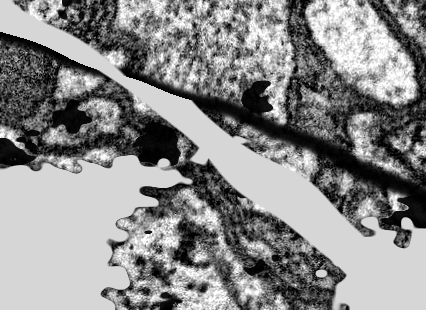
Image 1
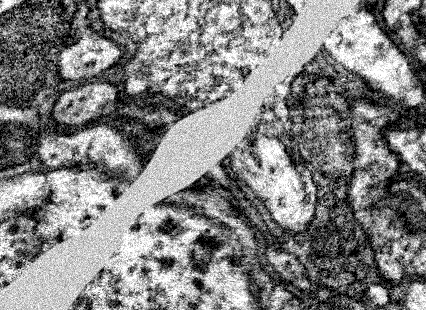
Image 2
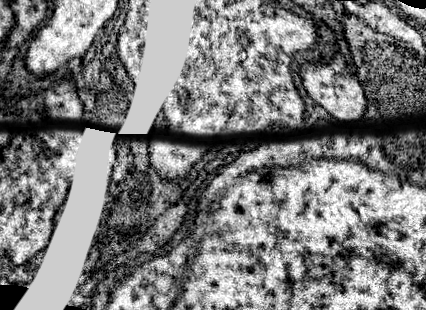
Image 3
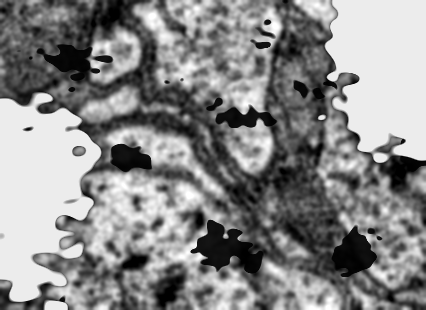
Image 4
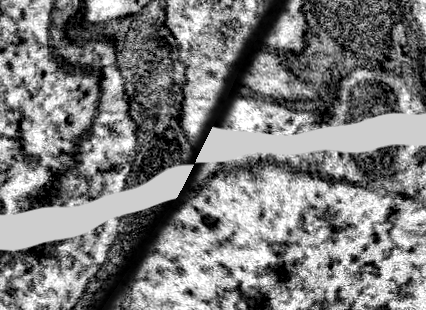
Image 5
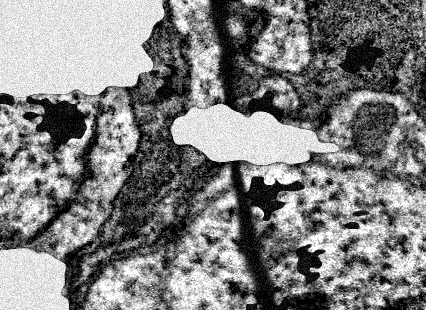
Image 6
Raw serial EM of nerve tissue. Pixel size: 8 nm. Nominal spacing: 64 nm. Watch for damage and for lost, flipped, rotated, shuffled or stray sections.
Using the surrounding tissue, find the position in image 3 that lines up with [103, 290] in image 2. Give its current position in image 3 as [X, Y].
[346, 266]

